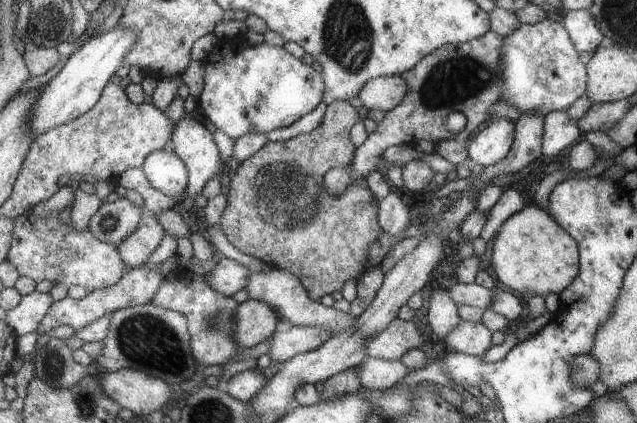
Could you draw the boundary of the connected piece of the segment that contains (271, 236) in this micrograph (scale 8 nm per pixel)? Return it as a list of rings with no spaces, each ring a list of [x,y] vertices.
[[[330,102],[324,120],[316,130],[286,142],[268,142],[260,152],[240,164],[230,182],[228,208],[224,214],[224,232],[228,234],[230,242],[244,254],[260,258],[276,270],[298,274],[298,278],[302,278],[310,290],[314,302],[326,294],[332,294],[334,290],[340,292],[348,278],[362,276],[368,246],[382,234],[376,218],[378,202],[366,190],[366,180],[356,180],[340,196],[328,196],[326,192],[326,172],[332,168],[350,168],[356,148],[350,144],[348,130],[356,120],[358,112],[350,102]]]

